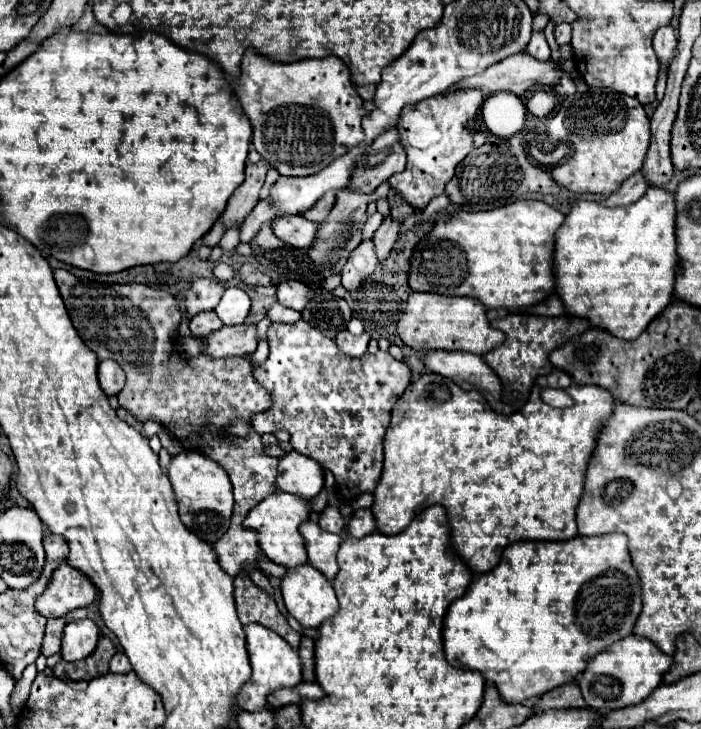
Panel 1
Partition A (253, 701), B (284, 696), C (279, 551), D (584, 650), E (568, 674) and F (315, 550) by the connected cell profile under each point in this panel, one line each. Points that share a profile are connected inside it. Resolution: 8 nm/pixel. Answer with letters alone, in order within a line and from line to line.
A
B
C
D E
F

